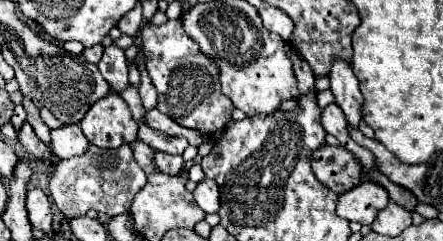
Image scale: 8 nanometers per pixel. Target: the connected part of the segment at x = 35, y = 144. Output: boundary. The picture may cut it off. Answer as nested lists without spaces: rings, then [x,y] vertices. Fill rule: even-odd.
[[[25,121],[23,127],[19,129],[19,143],[33,155],[39,159],[49,159],[49,151],[45,147],[45,143],[41,143],[41,139],[33,133],[33,127]]]

